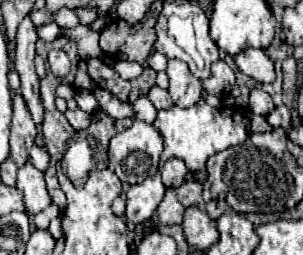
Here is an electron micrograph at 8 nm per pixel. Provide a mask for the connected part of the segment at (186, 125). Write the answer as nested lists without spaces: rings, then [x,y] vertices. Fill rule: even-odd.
[[[199,99],[193,107],[187,107],[187,109],[181,109],[181,107],[173,105],[171,109],[157,111],[157,119],[155,119],[153,125],[163,135],[165,149],[161,153],[161,161],[165,163],[167,159],[177,157],[177,159],[185,161],[189,171],[205,169],[205,163],[211,155],[215,155],[219,151],[225,151],[227,147],[239,145],[241,141],[245,141],[249,137],[243,115],[237,109],[211,107],[211,105],[205,103],[205,99]]]

